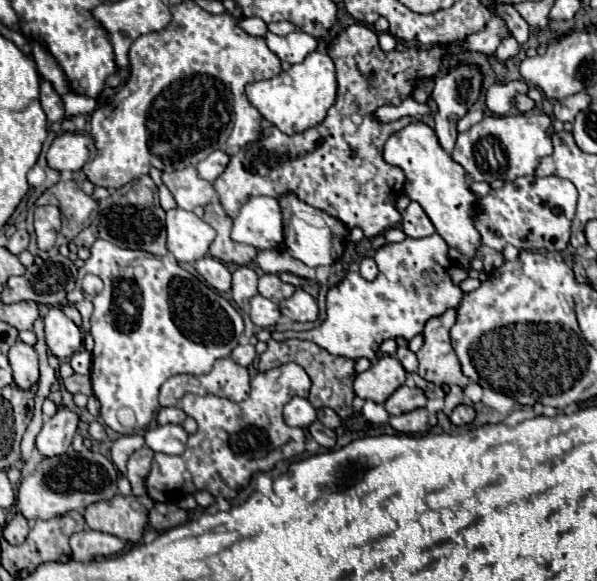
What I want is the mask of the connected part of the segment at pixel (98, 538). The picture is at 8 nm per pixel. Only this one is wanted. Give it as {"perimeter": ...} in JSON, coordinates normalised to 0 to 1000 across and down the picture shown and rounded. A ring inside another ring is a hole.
{"perimeter":[[[144,910],[117,924],[117,941],[124,966],[154,966],[161,959],[181,959],[201,952],[208,945],[208,931],[181,917]]]}

